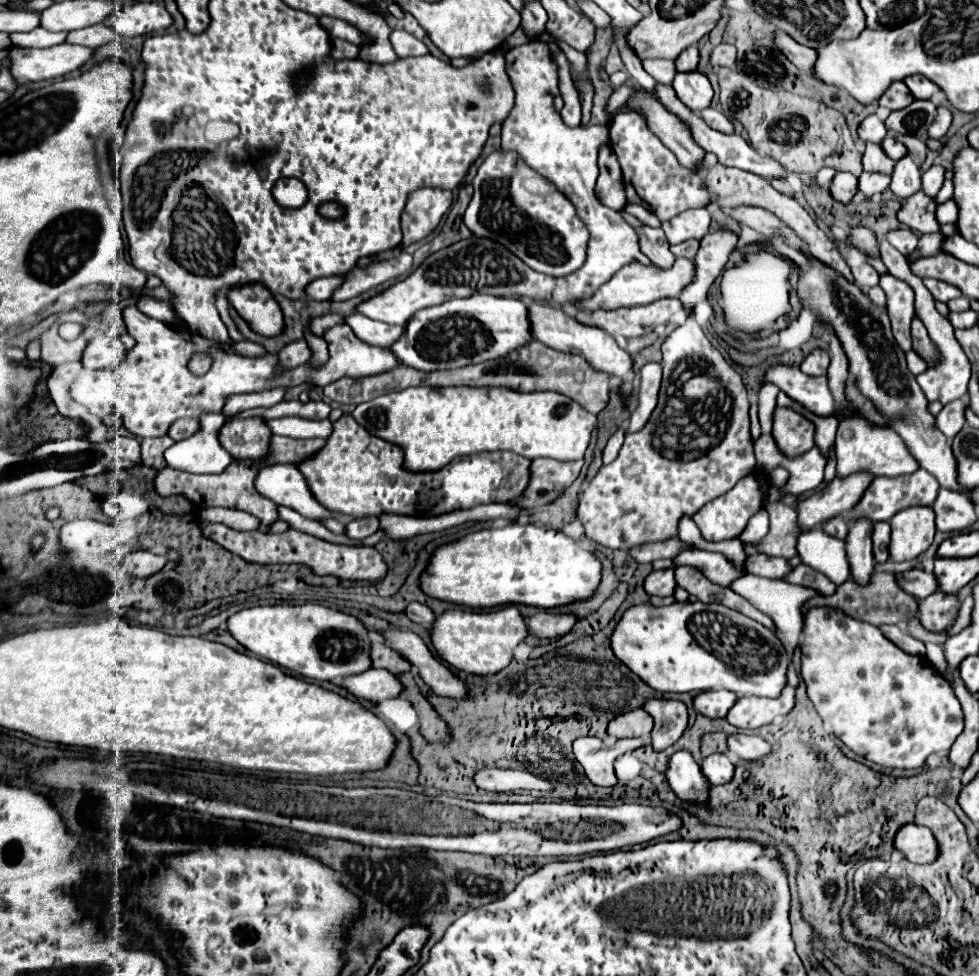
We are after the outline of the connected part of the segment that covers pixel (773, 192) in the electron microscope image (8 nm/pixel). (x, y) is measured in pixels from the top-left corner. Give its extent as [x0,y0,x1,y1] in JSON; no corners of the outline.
[706,164,854,280]

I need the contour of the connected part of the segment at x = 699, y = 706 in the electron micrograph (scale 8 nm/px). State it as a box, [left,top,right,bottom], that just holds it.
[694,690,738,718]

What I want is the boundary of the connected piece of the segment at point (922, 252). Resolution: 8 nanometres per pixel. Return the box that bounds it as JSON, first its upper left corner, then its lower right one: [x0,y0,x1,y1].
[908,232,946,262]

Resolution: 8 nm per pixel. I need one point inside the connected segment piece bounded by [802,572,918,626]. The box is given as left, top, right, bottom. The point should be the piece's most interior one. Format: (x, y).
(870, 603)

